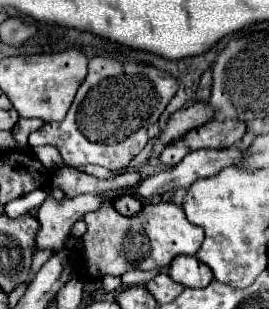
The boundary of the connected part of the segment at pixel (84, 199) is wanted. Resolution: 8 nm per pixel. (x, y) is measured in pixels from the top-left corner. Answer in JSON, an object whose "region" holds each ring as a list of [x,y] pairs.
{"region":[[[93,194],[75,196],[69,200],[63,198],[61,202],[47,198],[37,214],[41,230],[37,232],[33,254],[41,250],[49,250],[53,254],[65,250],[71,226],[77,220],[81,220],[87,212],[97,210],[99,206],[101,206],[101,196],[93,196]]]}

